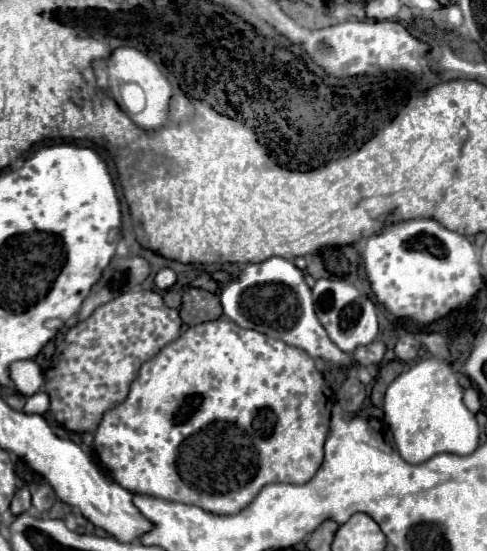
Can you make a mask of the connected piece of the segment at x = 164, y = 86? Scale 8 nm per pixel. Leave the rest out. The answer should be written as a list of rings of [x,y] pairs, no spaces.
[[[119,47],[111,53],[109,61],[107,61],[107,73],[109,73],[109,91],[111,95],[121,103],[121,93],[119,93],[119,87],[123,83],[137,83],[143,91],[145,91],[145,97],[147,97],[147,105],[141,113],[137,115],[131,115],[131,119],[147,129],[147,131],[153,131],[157,127],[163,127],[167,123],[167,109],[169,109],[169,99],[171,99],[171,85],[169,81],[165,79],[165,75],[159,71],[159,67],[141,51],[137,49],[131,49],[131,47]]]

